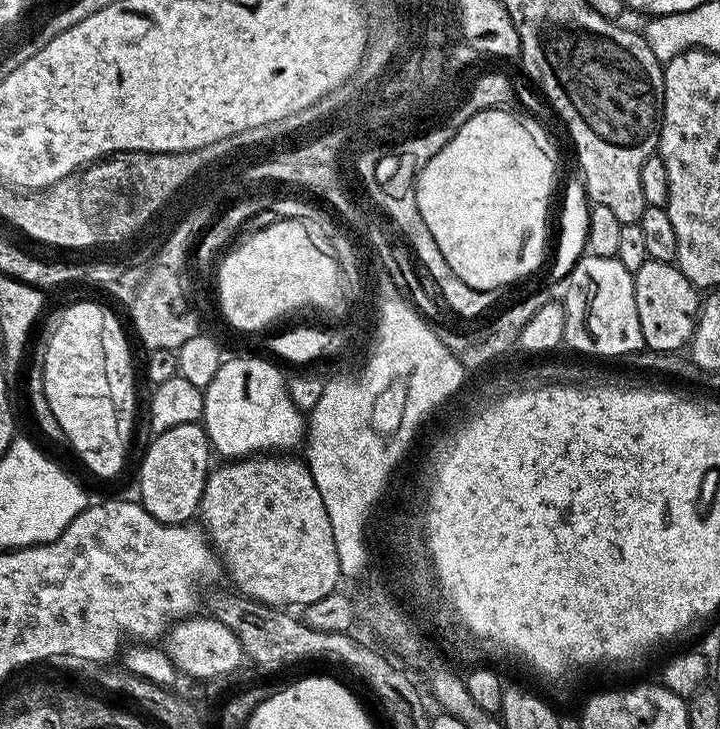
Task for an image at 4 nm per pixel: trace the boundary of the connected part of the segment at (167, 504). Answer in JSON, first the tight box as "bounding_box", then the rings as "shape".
{"bounding_box":[138,423,210,524],"shape":[[[199,423],[176,425],[151,437],[152,445],[140,460],[138,503],[158,522],[183,524],[197,515],[210,463],[208,435]]]}

